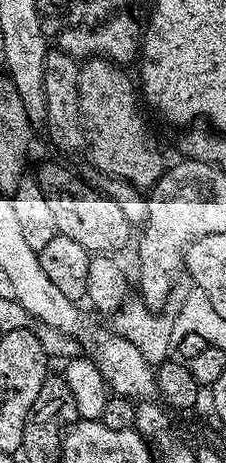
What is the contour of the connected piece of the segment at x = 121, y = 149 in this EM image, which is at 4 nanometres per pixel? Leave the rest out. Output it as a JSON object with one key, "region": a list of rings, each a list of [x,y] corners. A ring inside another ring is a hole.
{"region":[[[88,58],[80,64],[78,106],[80,123],[84,126],[86,152],[92,155],[93,166],[105,172],[105,177],[124,181],[136,190],[151,190],[164,175],[166,163],[159,150],[148,141],[136,114],[138,92],[133,77],[131,80],[128,76],[120,76],[119,70],[104,59],[108,58]]]}

